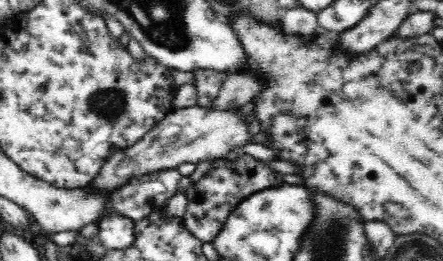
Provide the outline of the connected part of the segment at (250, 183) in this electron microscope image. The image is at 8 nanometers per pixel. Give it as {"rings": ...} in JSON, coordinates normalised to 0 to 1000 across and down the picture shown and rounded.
{"rings":[[[542,582],[542,602],[517,609],[503,602],[472,625],[470,651],[445,701],[433,701],[420,728],[424,766],[415,870],[420,870],[447,920],[481,927],[499,874],[512,851],[512,828],[555,751],[594,724],[639,705],[639,670],[621,655],[607,625],[585,613],[564,590]]]}

